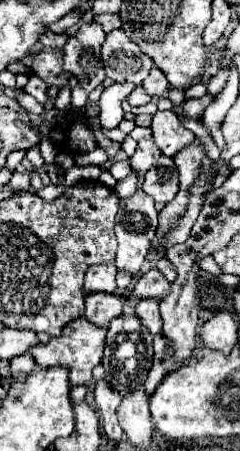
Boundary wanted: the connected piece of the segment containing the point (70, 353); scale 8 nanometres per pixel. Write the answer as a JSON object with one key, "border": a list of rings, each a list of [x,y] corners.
{"border":[[[76,318],[62,328],[62,336],[50,338],[48,344],[32,346],[30,354],[34,356],[34,360],[40,368],[68,366],[70,368],[70,384],[78,386],[78,384],[88,384],[92,380],[92,370],[104,358],[104,344],[106,344],[106,328],[100,328],[92,322],[88,322],[86,318]]]}

